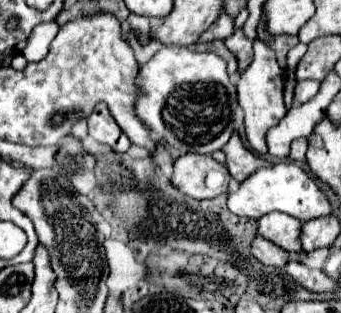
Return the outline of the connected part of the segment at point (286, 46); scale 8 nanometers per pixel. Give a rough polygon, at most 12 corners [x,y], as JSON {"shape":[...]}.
{"shape":[[277,35],[267,45],[279,65],[287,67],[287,53],[299,43],[297,37]]}

